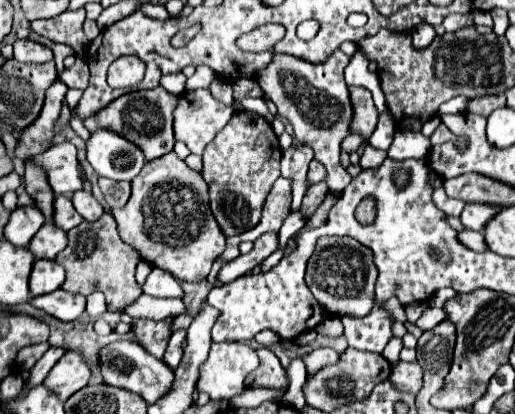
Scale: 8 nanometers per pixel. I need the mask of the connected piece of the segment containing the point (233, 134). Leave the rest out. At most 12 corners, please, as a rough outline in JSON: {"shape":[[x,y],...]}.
{"shape":[[234,113],[204,151],[226,237],[260,221],[280,177],[270,123]]}

